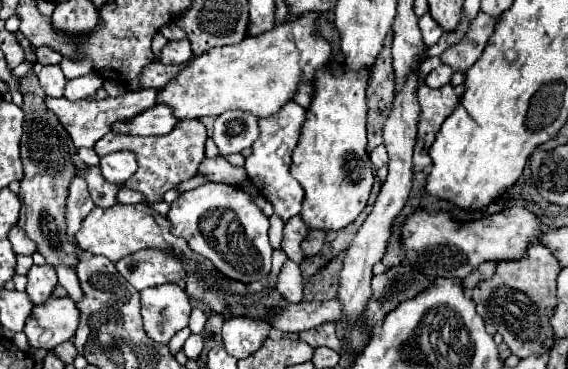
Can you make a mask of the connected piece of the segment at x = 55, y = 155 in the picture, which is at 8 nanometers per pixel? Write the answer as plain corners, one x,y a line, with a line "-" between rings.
29,72
21,78
21,92
23,92
23,112
25,112
25,126
21,138
21,160
25,168
25,176
21,180
21,214
19,226
27,232
27,236
37,244
37,252
43,254
47,264
57,268
59,264
67,268
75,268
79,262
77,252
79,246
73,244
67,236
67,196
69,184
75,176
77,168
77,148
73,146
69,134
59,124
59,120
45,108
45,92
39,86
37,76

